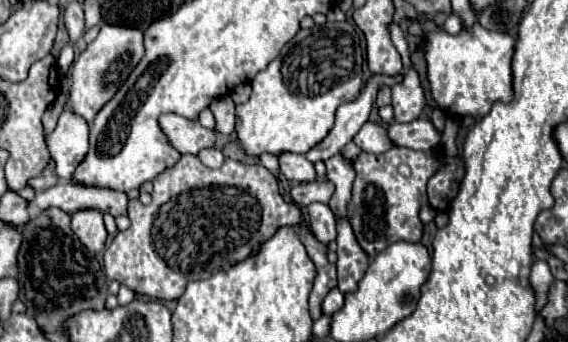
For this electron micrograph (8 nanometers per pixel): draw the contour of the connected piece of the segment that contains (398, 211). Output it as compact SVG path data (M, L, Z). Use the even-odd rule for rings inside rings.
M392 148L384 154L362 152L352 160L356 170L356 180L352 188L352 200L348 204L348 220L354 228L356 240L362 250L374 258L386 246L396 240L420 242L422 238L422 222L418 218L420 206L426 198L426 182L438 170L438 162L434 158L436 150L422 152L412 148ZM400 164L410 166L412 174L404 176L400 172Z

